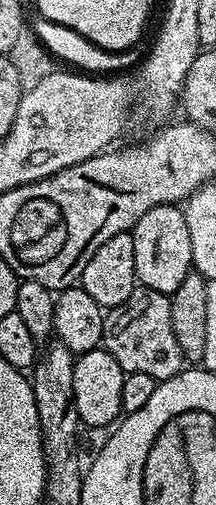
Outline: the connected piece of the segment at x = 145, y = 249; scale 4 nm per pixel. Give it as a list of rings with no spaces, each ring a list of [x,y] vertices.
[[[158,204],[149,210],[149,214],[141,214],[133,229],[133,250],[135,274],[142,287],[168,294],[175,292],[177,286],[185,282],[187,273],[192,271],[189,226],[185,226],[182,207]]]

